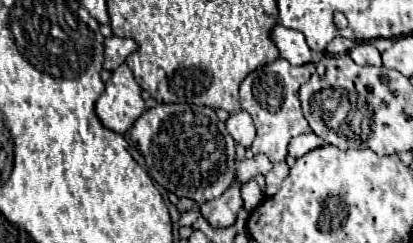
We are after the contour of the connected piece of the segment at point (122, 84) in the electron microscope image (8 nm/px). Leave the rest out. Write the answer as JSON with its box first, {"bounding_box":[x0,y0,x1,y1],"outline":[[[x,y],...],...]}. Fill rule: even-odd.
{"bounding_box":[95,63,145,133],"outline":[[[121,63],[105,83],[105,91],[95,103],[95,113],[107,129],[125,133],[143,111],[145,101],[141,97],[141,87],[135,83],[131,69]]]}

